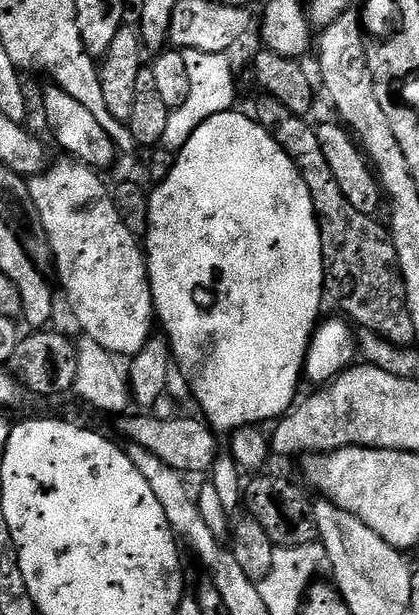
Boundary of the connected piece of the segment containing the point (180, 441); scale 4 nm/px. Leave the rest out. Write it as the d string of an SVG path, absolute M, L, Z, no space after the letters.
M139 413L122 419L119 427L128 438L127 441L141 445L149 450L159 460L165 461L175 471L190 475L189 473L208 472L214 466L219 457L217 452L218 436L214 430L202 420L187 419L185 417L173 417L171 419L159 419L151 413Z

